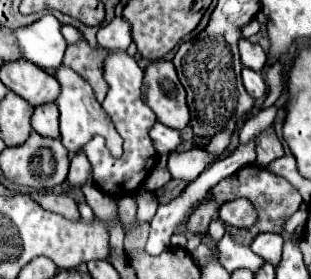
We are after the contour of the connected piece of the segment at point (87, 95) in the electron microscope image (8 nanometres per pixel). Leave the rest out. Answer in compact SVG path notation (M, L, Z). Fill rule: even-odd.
M66 65L56 67L56 79L62 87L62 91L56 99L56 105L60 109L60 139L62 139L64 147L70 151L70 155L80 151L92 139L92 135L102 135L106 139L106 145L112 151L112 155L120 157L122 139L118 137L116 129L114 129L110 117L104 113L102 105L96 101L96 97L92 93L92 87L74 69L68 69Z

